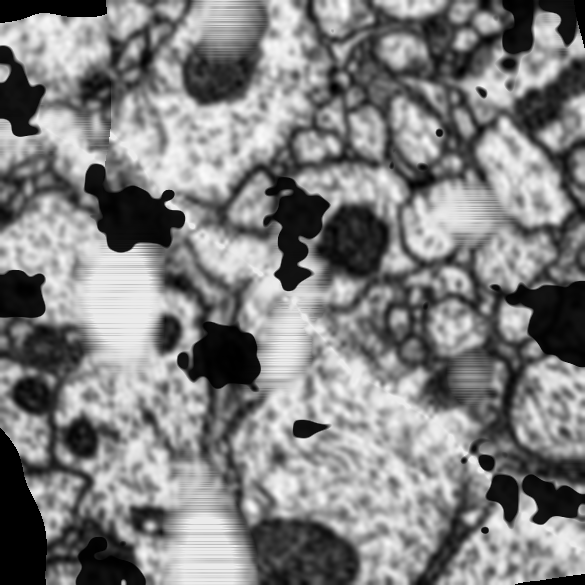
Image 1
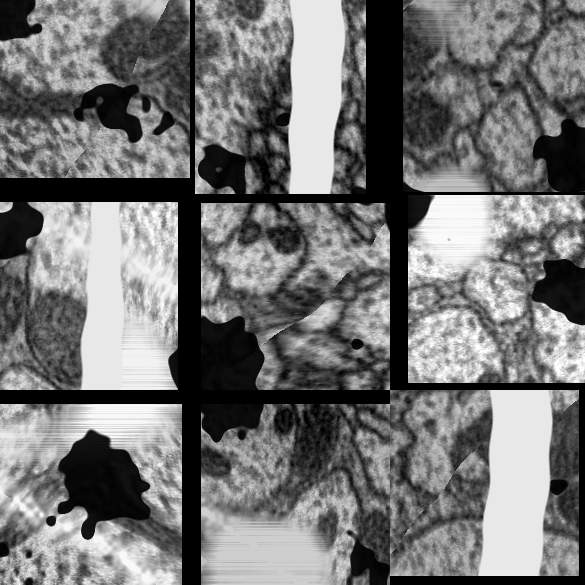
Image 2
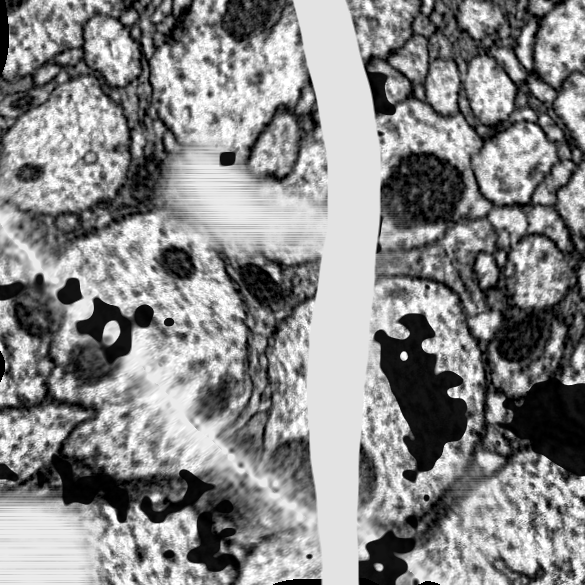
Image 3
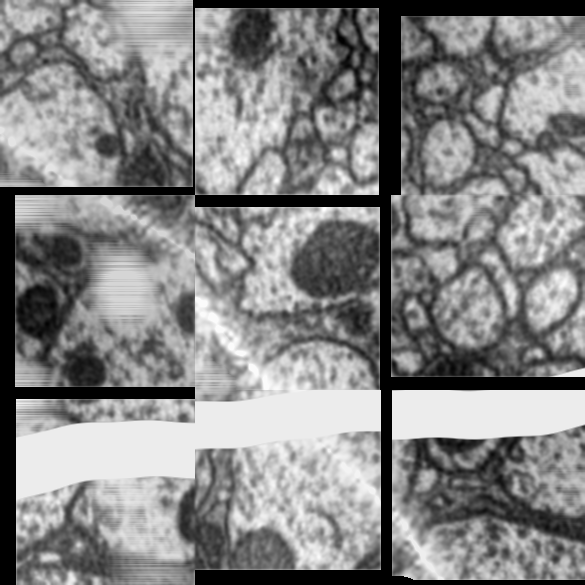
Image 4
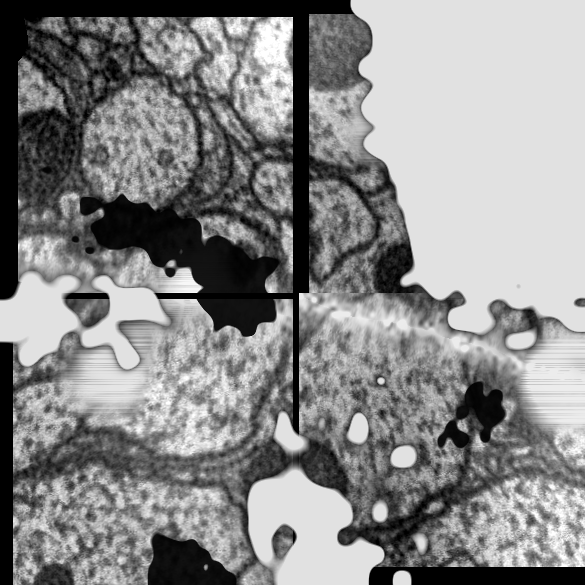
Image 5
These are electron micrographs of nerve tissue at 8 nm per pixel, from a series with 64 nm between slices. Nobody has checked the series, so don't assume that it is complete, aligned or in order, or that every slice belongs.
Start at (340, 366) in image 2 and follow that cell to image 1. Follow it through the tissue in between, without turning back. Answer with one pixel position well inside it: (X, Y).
(436, 95)

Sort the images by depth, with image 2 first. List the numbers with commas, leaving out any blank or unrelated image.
2, 4, 3, 1, 5

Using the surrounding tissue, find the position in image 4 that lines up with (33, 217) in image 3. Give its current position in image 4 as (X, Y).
(66, 231)

